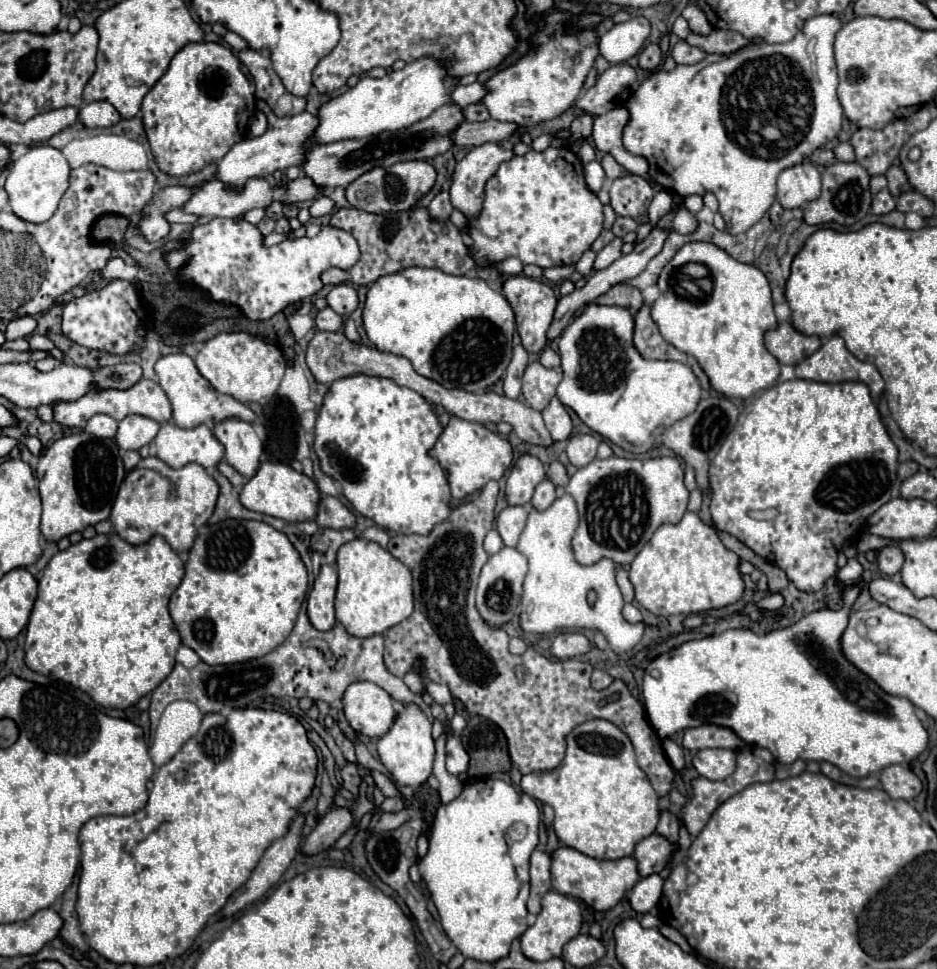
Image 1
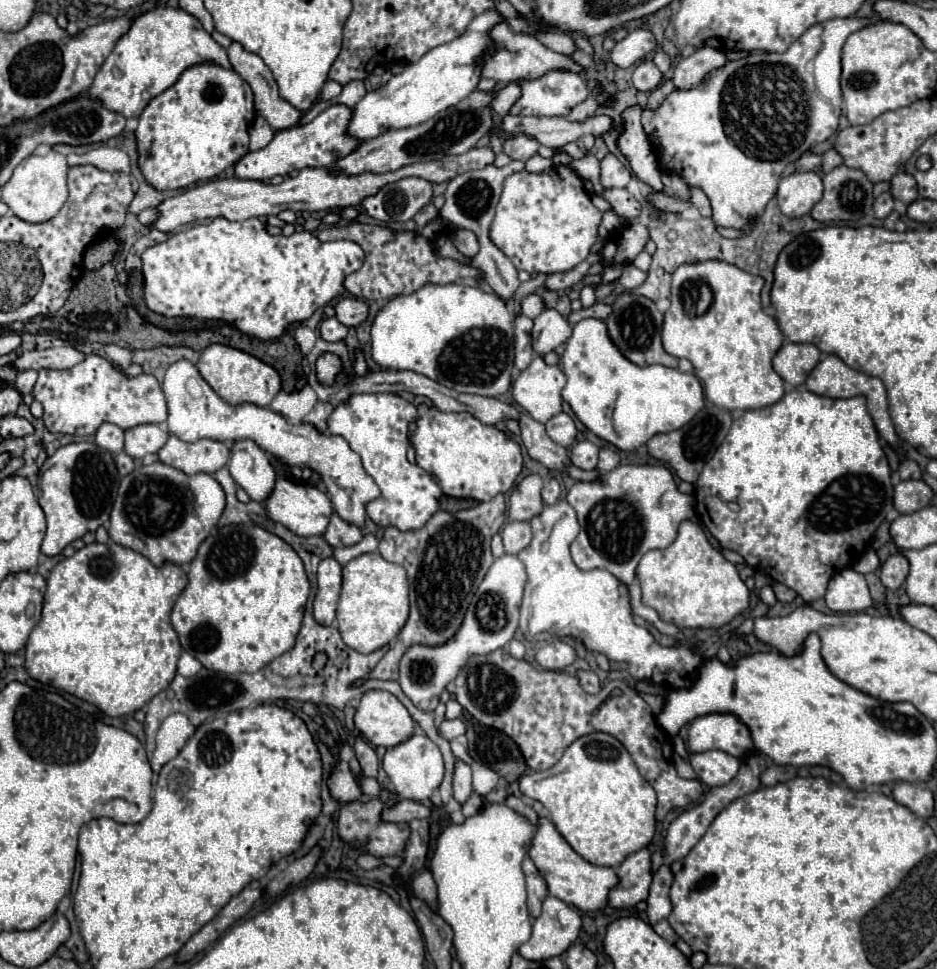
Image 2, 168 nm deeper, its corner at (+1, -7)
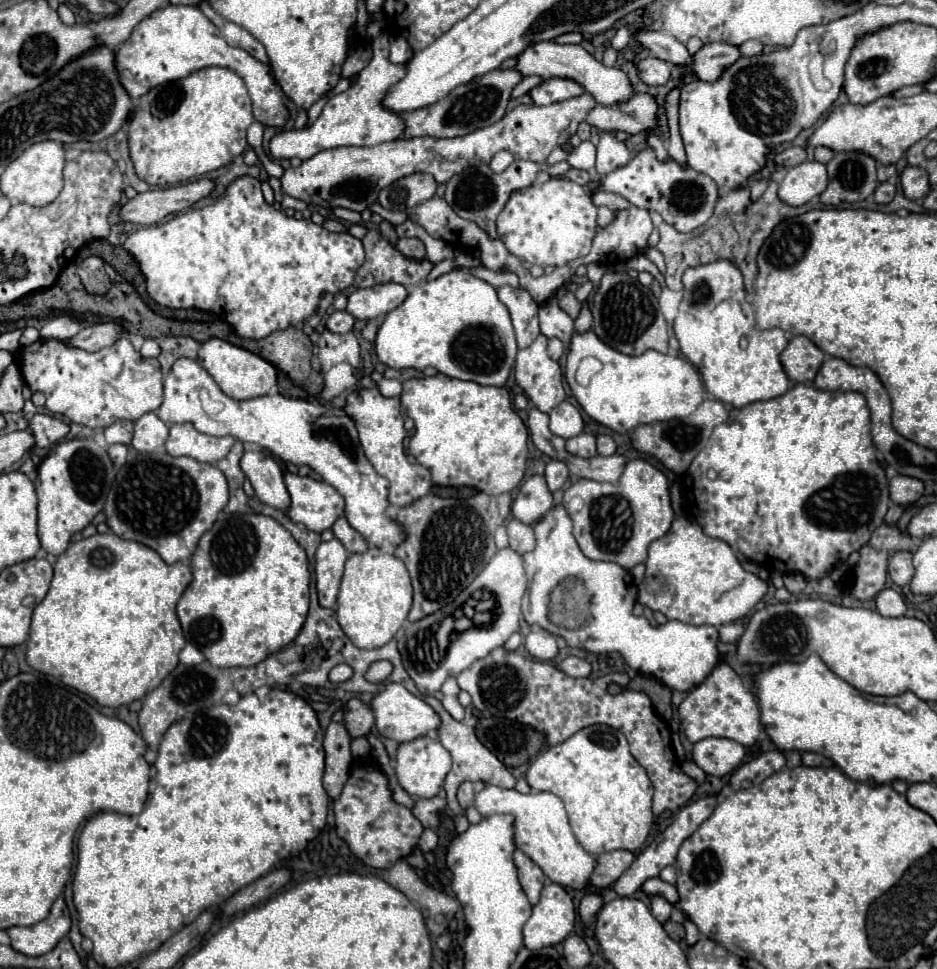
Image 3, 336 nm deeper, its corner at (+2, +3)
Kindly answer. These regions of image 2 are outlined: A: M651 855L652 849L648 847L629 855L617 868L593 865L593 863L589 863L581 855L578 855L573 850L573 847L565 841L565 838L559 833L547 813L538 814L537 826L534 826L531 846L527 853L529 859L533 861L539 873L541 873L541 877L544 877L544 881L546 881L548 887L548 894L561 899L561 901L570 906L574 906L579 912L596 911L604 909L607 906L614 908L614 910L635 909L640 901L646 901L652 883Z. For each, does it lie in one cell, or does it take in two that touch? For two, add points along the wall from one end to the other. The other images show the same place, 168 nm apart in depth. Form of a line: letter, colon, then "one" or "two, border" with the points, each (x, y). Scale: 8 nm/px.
A: two, border (616, 868), (614, 872), (618, 881), (608, 891), (606, 900), (608, 905)

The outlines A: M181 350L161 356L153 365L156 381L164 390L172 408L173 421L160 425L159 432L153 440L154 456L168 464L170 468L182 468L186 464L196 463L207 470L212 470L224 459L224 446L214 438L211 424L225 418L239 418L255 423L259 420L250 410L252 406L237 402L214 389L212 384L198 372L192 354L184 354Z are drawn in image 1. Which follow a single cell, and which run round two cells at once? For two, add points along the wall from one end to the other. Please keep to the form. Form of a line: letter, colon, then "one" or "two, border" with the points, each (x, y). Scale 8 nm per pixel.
A: two, border (172, 422), (181, 427), (193, 427), (204, 422), (210, 424)

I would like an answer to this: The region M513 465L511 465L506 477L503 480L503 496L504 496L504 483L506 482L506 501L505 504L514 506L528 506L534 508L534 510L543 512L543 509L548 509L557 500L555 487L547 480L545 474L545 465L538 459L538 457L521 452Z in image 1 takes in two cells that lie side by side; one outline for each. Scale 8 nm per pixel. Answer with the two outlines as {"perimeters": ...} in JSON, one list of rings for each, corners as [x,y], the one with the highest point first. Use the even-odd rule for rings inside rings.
{"perimeters":[[[[524,451],[521,453],[522,455],[511,465],[503,480],[503,496],[506,482],[506,501],[504,502],[510,506],[528,506],[536,485],[547,479],[546,466],[543,462],[532,454]]],[[[544,479],[536,485],[528,507],[543,512],[543,509],[548,509],[554,503],[554,500],[557,500],[555,487],[550,480]]]]}

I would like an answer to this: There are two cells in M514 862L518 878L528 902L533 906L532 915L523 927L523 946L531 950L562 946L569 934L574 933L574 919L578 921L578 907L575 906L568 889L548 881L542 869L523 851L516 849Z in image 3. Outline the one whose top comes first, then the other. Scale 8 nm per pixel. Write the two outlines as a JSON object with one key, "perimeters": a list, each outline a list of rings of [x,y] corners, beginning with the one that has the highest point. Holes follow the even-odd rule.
{"perimeters":[[[[516,849],[514,862],[518,871],[518,878],[528,902],[535,906],[539,903],[542,888],[548,883],[542,869],[523,851]]],[[[548,881],[523,927],[523,946],[531,950],[562,946],[575,931],[574,919],[578,921],[578,907],[572,899],[568,889]]]]}

